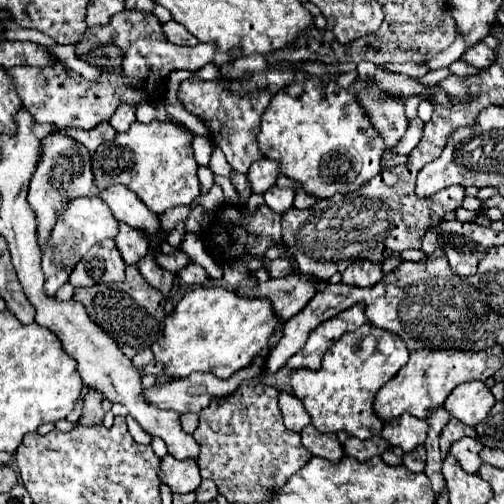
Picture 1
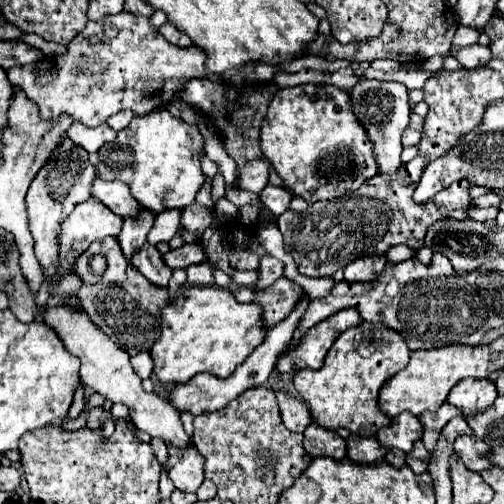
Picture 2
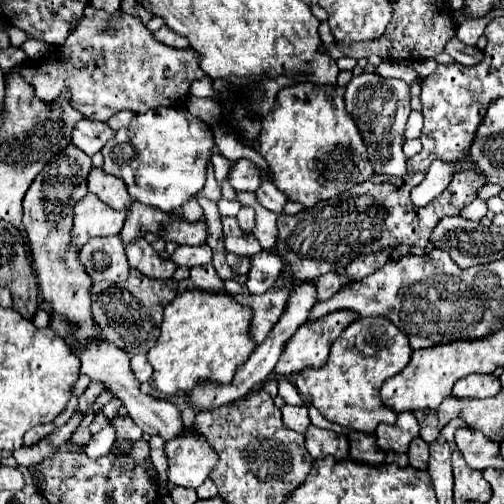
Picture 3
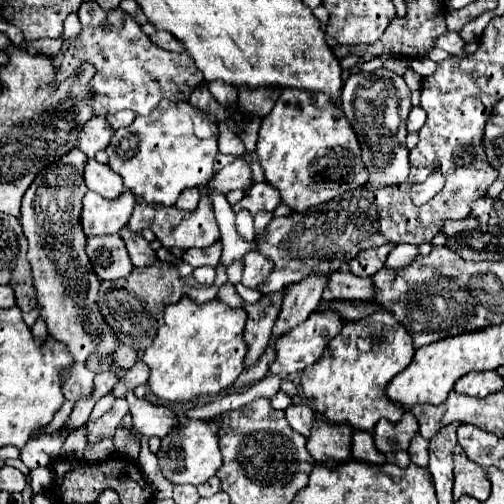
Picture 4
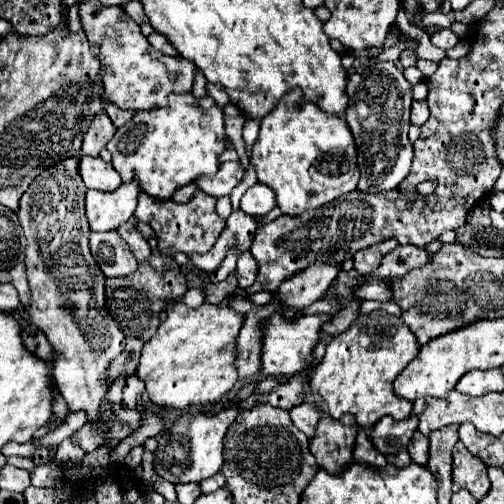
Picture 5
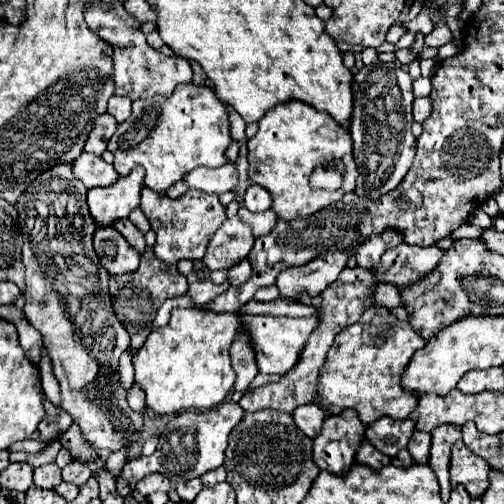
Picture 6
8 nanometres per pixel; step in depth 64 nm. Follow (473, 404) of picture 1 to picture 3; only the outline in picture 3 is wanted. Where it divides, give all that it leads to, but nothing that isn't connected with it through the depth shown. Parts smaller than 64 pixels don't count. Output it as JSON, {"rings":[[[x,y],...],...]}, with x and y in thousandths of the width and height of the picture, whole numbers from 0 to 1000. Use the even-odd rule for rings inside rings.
{"rings":[[[976,742],[968,746],[925,746],[909,754],[897,770],[897,786],[905,790],[972,790],[992,778],[992,758]]]}

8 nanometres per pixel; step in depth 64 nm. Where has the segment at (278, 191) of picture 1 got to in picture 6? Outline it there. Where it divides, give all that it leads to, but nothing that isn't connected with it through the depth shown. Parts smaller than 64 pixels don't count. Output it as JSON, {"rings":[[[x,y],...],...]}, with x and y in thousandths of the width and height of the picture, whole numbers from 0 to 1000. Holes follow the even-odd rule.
{"rings":[[[500,365],[500,369],[488,377],[480,405],[484,405],[496,421],[524,421],[524,417],[532,417],[532,413],[540,409],[540,389],[536,389],[532,377]]]}

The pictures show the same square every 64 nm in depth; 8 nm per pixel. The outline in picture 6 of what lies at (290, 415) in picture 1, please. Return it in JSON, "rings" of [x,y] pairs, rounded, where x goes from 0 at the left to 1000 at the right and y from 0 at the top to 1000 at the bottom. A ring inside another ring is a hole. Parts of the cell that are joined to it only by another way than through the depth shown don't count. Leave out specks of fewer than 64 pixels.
{"rings":[[[603,802],[603,806],[591,806],[583,817],[583,837],[587,845],[611,865],[611,869],[627,869],[635,849],[639,849],[639,837],[643,837],[643,813],[631,806],[631,802]]]}

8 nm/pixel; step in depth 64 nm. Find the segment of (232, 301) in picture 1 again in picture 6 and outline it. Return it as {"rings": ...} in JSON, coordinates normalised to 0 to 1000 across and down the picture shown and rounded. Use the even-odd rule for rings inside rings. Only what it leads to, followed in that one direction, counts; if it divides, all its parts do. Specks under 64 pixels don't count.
{"rings":[[[345,611],[337,639],[290,671],[278,698],[262,710],[270,734],[270,762],[278,762],[290,778],[290,802],[317,821],[341,821],[377,810],[425,810],[433,806],[448,782],[460,774],[468,738],[456,726],[456,683],[472,663],[476,631],[468,623],[444,619],[413,619],[401,611]]]}

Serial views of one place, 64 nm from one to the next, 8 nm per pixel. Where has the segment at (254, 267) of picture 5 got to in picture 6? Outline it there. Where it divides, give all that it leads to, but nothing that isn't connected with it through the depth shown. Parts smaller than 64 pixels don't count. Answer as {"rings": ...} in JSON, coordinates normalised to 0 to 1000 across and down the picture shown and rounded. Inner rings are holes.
{"rings":[[[480,512],[468,532],[456,532],[452,536],[452,556],[460,560],[460,567],[476,567],[484,560],[492,560],[500,548],[500,528],[496,528],[496,516],[492,512]]]}

